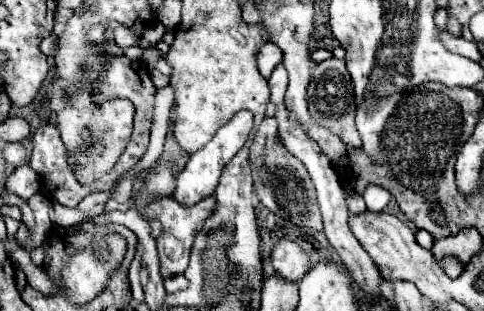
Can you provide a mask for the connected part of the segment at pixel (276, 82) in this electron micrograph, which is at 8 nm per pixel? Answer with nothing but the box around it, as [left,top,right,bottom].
[268,65,380,295]

